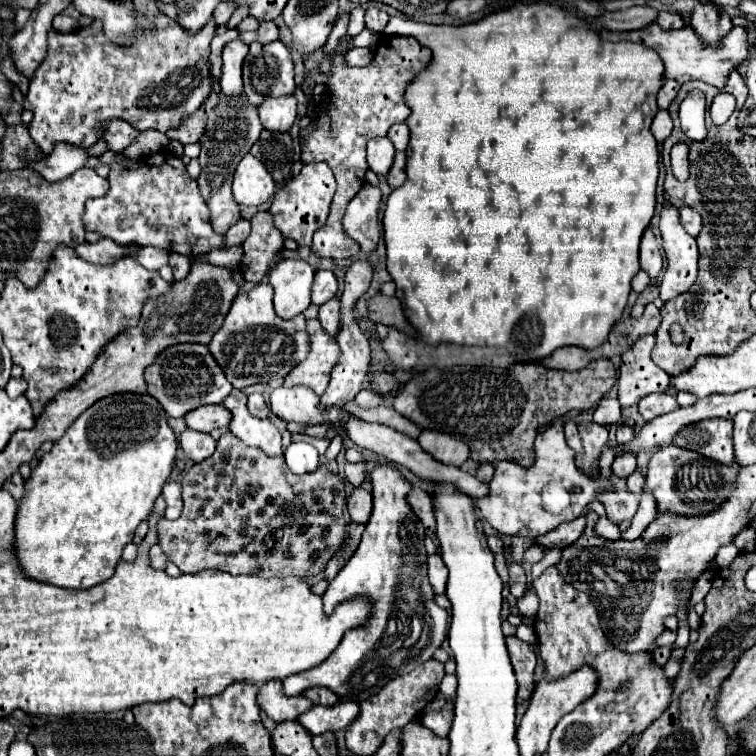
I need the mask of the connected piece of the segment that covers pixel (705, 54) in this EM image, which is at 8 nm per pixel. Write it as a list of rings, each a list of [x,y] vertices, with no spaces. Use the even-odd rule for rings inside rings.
[[[651,23],[643,29],[637,31],[629,31],[629,33],[619,33],[617,39],[627,39],[627,41],[635,41],[641,45],[647,45],[651,49],[657,51],[657,55],[661,57],[661,61],[665,63],[665,77],[667,79],[675,79],[677,83],[685,83],[685,81],[705,81],[709,85],[715,87],[723,87],[727,81],[727,75],[733,67],[737,67],[741,61],[745,61],[749,57],[749,41],[747,41],[747,31],[743,27],[733,27],[731,35],[727,35],[719,47],[717,45],[705,45],[699,41],[699,37],[695,35],[695,31],[685,25],[681,29],[671,29],[671,31],[663,31],[657,23]]]

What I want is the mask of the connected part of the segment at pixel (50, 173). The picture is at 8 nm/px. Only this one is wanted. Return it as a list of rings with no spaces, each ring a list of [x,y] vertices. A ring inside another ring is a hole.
[[[57,143],[53,153],[47,155],[43,161],[31,165],[37,173],[41,173],[47,181],[63,181],[71,177],[77,169],[85,167],[91,155],[87,147],[75,147],[71,143]]]

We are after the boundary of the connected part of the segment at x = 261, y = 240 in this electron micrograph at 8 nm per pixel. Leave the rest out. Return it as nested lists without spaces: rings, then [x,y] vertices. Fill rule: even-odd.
[[[259,211],[251,217],[251,233],[243,243],[243,261],[241,275],[249,283],[263,281],[265,273],[271,267],[271,261],[283,249],[283,235],[273,223],[273,215],[269,211]]]

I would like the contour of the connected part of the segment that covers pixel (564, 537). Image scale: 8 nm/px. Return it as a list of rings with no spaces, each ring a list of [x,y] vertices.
[[[577,517],[573,521],[561,523],[559,527],[555,527],[555,531],[551,531],[543,537],[537,537],[537,543],[543,545],[543,547],[561,547],[561,549],[565,549],[583,535],[583,529],[585,529],[585,517]]]

